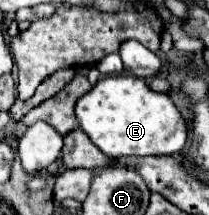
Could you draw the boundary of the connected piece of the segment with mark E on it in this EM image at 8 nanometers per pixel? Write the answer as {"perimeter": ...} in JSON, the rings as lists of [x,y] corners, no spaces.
{"perimeter":[[[109,75],[97,81],[97,85],[87,91],[75,103],[75,115],[79,119],[79,127],[87,133],[87,137],[109,157],[127,157],[127,155],[175,155],[187,143],[187,123],[179,109],[165,93],[155,93],[149,89],[145,79],[133,75]]]}

